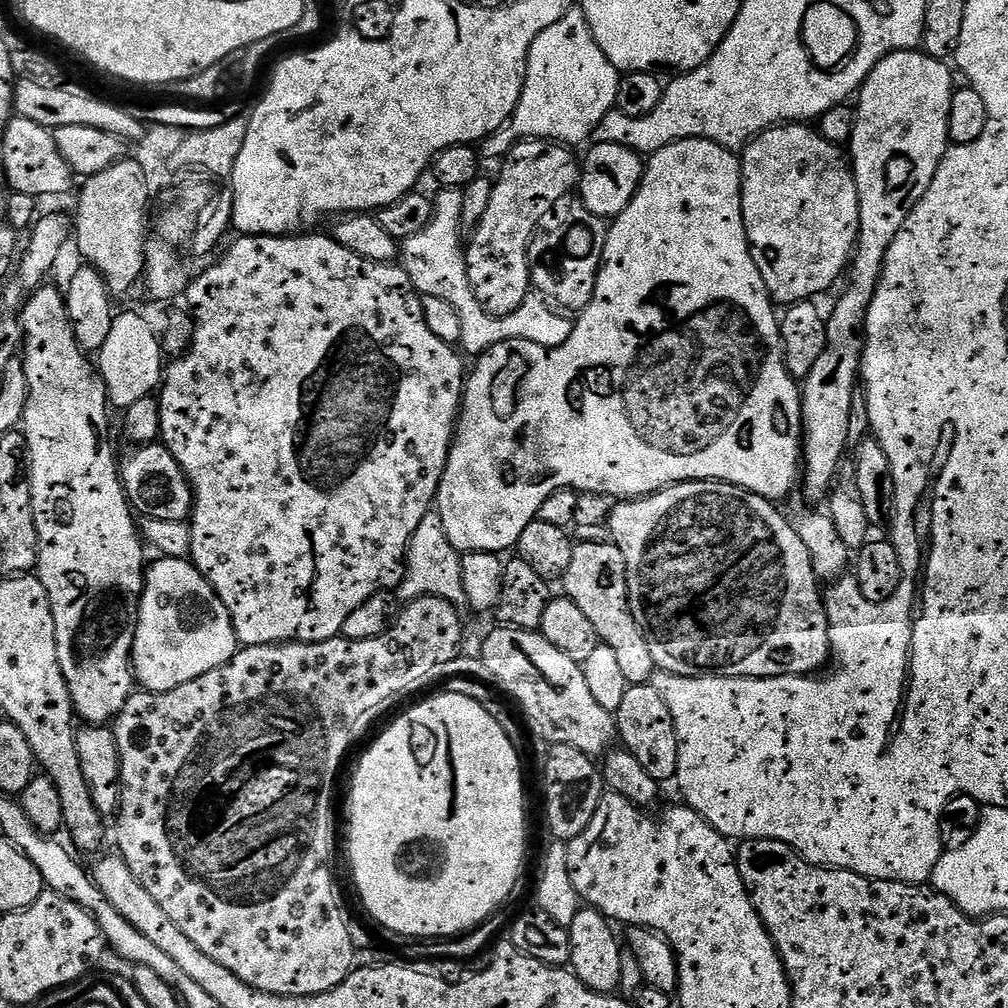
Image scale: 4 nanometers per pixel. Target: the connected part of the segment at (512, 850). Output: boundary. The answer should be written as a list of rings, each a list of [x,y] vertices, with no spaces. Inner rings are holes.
[[[447,690],[441,691],[441,696],[432,696],[429,700],[424,700],[421,704],[413,706],[409,712],[404,712],[372,745],[368,748],[368,753],[360,760],[360,765],[356,768],[356,773],[352,776],[352,793],[348,796],[348,860],[352,863],[352,880],[356,883],[356,892],[360,895],[360,900],[364,903],[364,908],[381,924],[384,928],[389,928],[396,936],[456,936],[464,932],[467,928],[472,928],[476,924],[481,924],[491,912],[497,911],[500,904],[516,888],[516,879],[520,876],[520,867],[524,864],[524,843],[528,840],[528,824],[524,821],[524,776],[520,773],[520,756],[517,745],[513,744],[498,726],[498,722],[488,711],[478,702],[466,698],[462,694],[454,694]]]

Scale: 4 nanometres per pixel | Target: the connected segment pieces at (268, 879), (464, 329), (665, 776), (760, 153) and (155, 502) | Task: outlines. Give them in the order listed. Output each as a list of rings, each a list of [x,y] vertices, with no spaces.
[[[419,596],[418,599],[409,600],[401,607],[400,616],[397,620],[393,620],[390,628],[387,628],[382,634],[371,636],[365,640],[351,640],[350,637],[341,634],[326,642],[310,642],[309,644],[293,642],[291,644],[241,647],[234,654],[234,658],[230,658],[230,662],[210,670],[210,674],[202,674],[198,678],[194,678],[194,682],[186,682],[174,690],[166,690],[165,692],[133,691],[126,706],[122,706],[122,710],[116,716],[114,731],[118,742],[118,754],[120,755],[120,807],[114,817],[114,823],[116,823],[116,844],[120,847],[117,848],[119,856],[130,866],[134,878],[138,878],[138,882],[142,882],[142,886],[146,886],[150,898],[154,898],[154,902],[158,902],[158,906],[162,906],[162,910],[182,929],[182,934],[186,934],[186,938],[190,938],[190,942],[194,942],[194,946],[198,946],[198,950],[203,950],[209,958],[214,958],[214,962],[226,966],[226,970],[238,974],[238,978],[242,978],[242,982],[254,986],[254,990],[262,990],[266,994],[282,994],[283,996],[317,996],[334,990],[334,986],[338,986],[354,971],[358,944],[357,941],[352,941],[352,928],[348,925],[347,914],[344,913],[344,896],[340,893],[340,884],[336,881],[335,870],[332,869],[332,863],[336,860],[336,808],[332,805],[332,795],[336,792],[336,775],[340,772],[340,763],[343,762],[348,747],[359,742],[360,735],[364,732],[364,723],[367,722],[371,712],[378,711],[387,700],[392,700],[395,696],[410,691],[415,684],[422,683],[427,676],[434,675],[439,668],[444,668],[447,664],[455,662],[456,655],[460,652],[460,643],[464,640],[464,624],[460,621],[460,612],[461,609],[457,605],[451,604],[446,598]]]
[[[439,189],[433,197],[430,222],[418,234],[412,235],[402,244],[402,266],[407,270],[412,285],[423,297],[441,298],[457,310],[461,325],[459,347],[469,357],[475,358],[486,350],[511,340],[534,342],[543,348],[557,348],[570,338],[574,323],[571,315],[557,310],[549,301],[539,294],[529,294],[514,310],[514,314],[495,316],[486,311],[474,295],[466,274],[462,240],[460,244],[462,214],[462,190]]]
[[[651,682],[633,684],[622,697],[622,706],[614,713],[616,717],[616,734],[619,743],[650,774],[650,778],[661,782],[671,781],[678,770],[678,734],[674,718],[670,718],[670,706],[666,706],[662,694]]]
[[[789,122],[777,124],[760,132],[750,143],[745,144],[740,156],[740,177],[742,178],[742,214],[748,235],[748,244],[752,247],[754,266],[758,266],[758,274],[762,274],[762,282],[766,282],[766,290],[772,295],[773,301],[780,306],[800,304],[804,300],[815,301],[836,279],[845,275],[856,246],[856,235],[860,233],[860,207],[858,206],[858,186],[852,176],[852,166],[845,149],[838,144],[832,144],[821,136],[815,127],[804,122]]]
[[[162,442],[137,447],[133,452],[136,452],[133,456],[125,460],[123,457],[118,468],[129,504],[144,518],[160,519],[162,522],[187,521],[192,514],[192,488],[174,454],[170,454]]]

